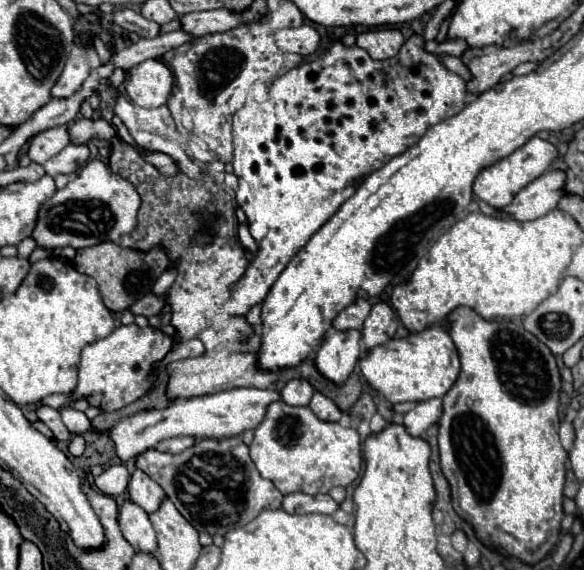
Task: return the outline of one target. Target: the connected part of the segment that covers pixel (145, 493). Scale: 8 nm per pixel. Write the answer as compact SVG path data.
M135 469L131 475L131 483L127 487L129 491L129 499L143 507L147 513L157 511L157 507L161 505L161 499L165 497L165 491L141 469Z

